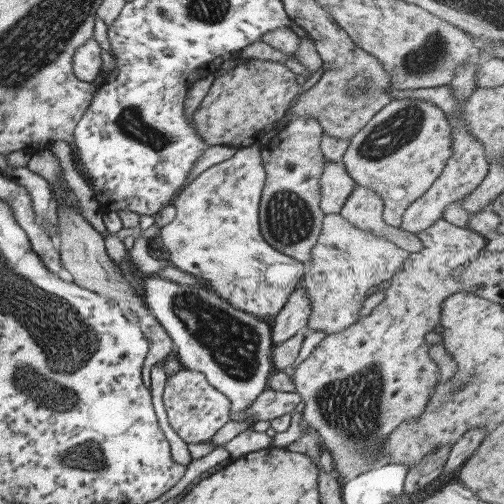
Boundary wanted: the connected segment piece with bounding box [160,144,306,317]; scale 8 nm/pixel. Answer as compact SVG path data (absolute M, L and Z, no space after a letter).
M261 144L238 148L227 160L213 165L186 185L174 198L176 216L160 230L163 247L170 252L169 262L176 268L201 278L208 288L234 308L258 316L276 316L286 304L292 291L300 284L306 264L285 255L266 242L259 225L261 194L266 171Z

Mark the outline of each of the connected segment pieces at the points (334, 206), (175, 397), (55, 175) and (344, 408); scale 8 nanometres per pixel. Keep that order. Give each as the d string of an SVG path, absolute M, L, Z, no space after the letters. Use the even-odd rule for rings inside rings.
M325 161L324 170L320 177L321 202L320 208L325 215L338 214L352 194L355 180L347 173L343 161Z
M183 367L176 374L167 377L163 404L169 426L190 447L196 443L209 442L230 421L232 410L232 403L227 396L216 390L201 372Z
M32 152L32 158L27 167L43 176L50 184L53 192L52 215L56 216L58 224L58 247L61 258L61 264L73 276L73 281L78 286L84 287L90 292L95 292L100 296L105 296L122 308L123 315L134 325L142 329L149 341L149 351L145 358L143 366L143 380L146 388L151 383L151 370L154 365L167 359L172 354L173 340L167 333L167 330L160 324L160 321L150 312L147 304L144 302L144 294L137 292L129 285L128 281L122 276L120 267L115 263L105 249L105 238L100 235L94 226L90 225L84 216L81 215L77 204L70 200L69 190L62 168L58 158L52 152Z
M444 218L438 219L430 228L426 228L422 232L417 233L417 237L422 241L422 250L412 253L402 263L401 268L397 273L390 279L390 286L383 289L385 297L384 300L376 308L374 308L369 315L358 319L354 324L351 324L347 329L343 331L332 333L327 335L324 340L310 353L310 356L294 366L289 371L292 376L292 382L295 386L295 391L301 396L301 400L304 401L303 418L306 424L310 427L314 427L314 430L319 434L319 438L323 443L323 447L330 451L332 458L335 462L335 472L338 480L341 481L343 478L356 472L356 474L364 474L376 468L380 465L380 458L384 456L384 444L388 442L388 436L394 432L394 427L398 428L402 422L406 420L416 420L420 418L420 414L424 412L426 404L428 404L430 393L434 388L434 385L438 382L440 369L438 365L433 361L429 355L429 346L425 340L425 334L432 332L438 324L441 323L441 306L442 303L450 296L458 293L461 290L461 283L458 281L459 278L456 275L460 274L460 267L464 264L468 264L472 259L476 258L477 254L482 250L489 247L489 238L481 235L476 231L472 231L470 228L458 227Z

